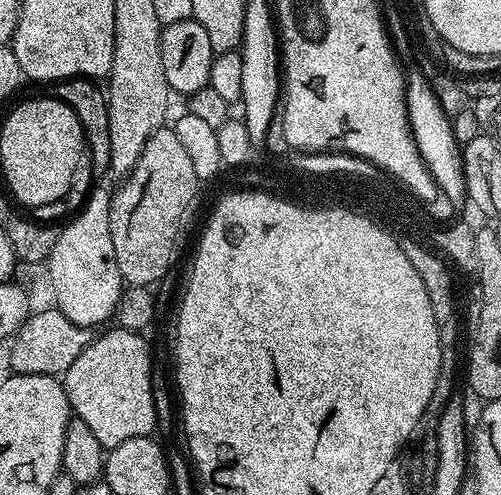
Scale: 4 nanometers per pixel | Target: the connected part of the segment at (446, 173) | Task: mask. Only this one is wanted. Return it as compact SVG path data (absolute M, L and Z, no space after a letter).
M413 67L413 70L408 70L405 83L405 102L409 112L409 125L413 128L419 155L423 155L423 163L427 163L427 171L431 171L440 192L447 195L453 205L456 207L465 205L467 201L465 168L461 158L463 146L455 139L452 120L444 113L435 91L432 90L430 81L420 68Z

